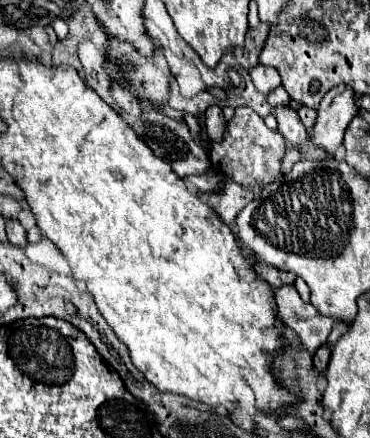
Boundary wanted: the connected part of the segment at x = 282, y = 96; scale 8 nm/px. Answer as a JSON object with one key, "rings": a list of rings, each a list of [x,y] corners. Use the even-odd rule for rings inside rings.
{"rings":[[[282,87],[280,89],[274,89],[266,99],[272,105],[272,109],[276,109],[278,105],[290,105],[290,97],[288,97],[288,93]]]}

